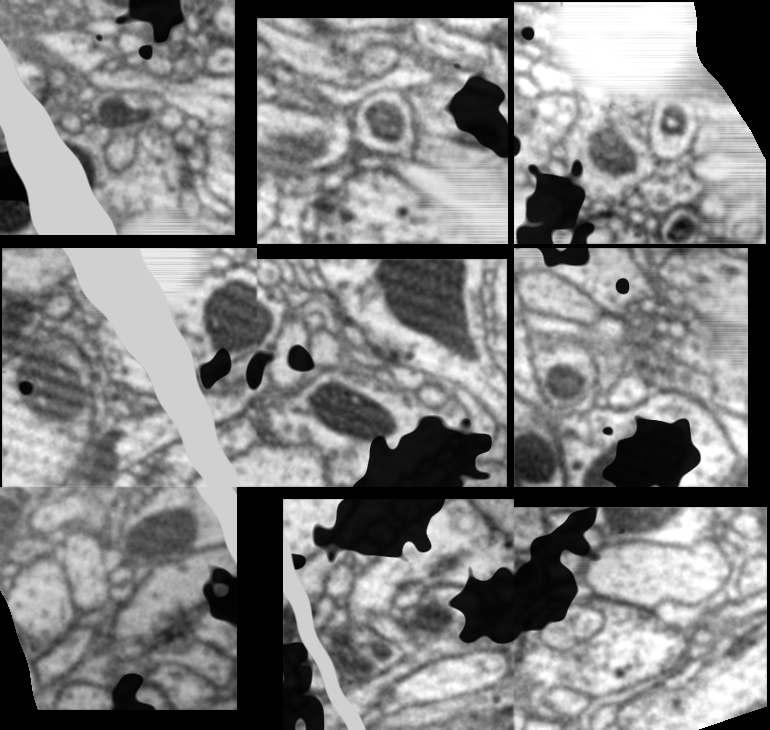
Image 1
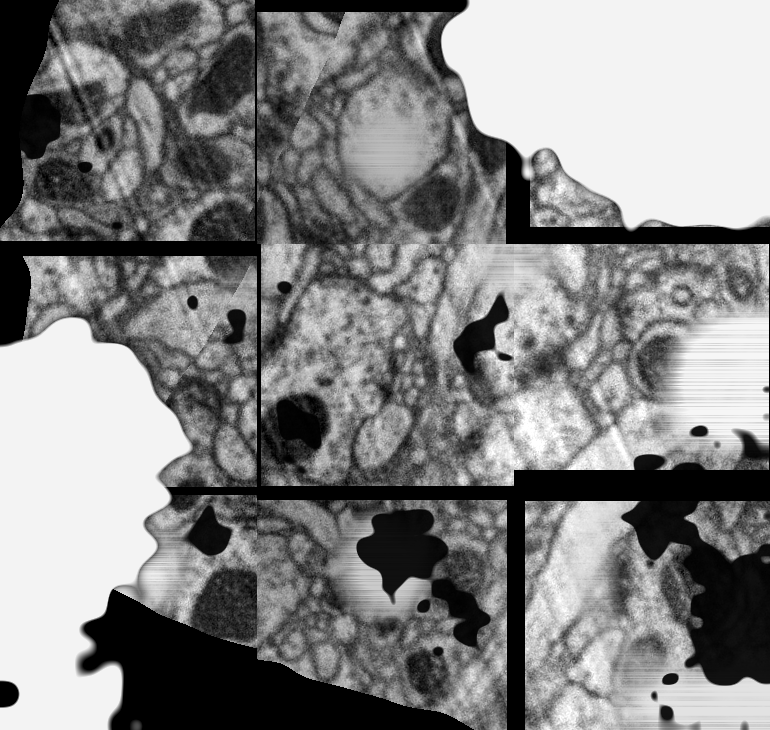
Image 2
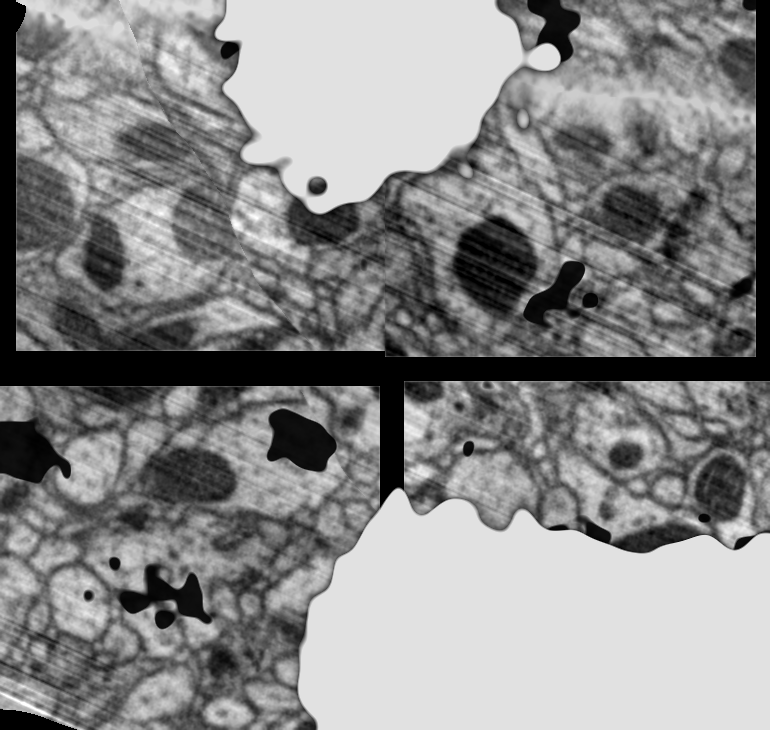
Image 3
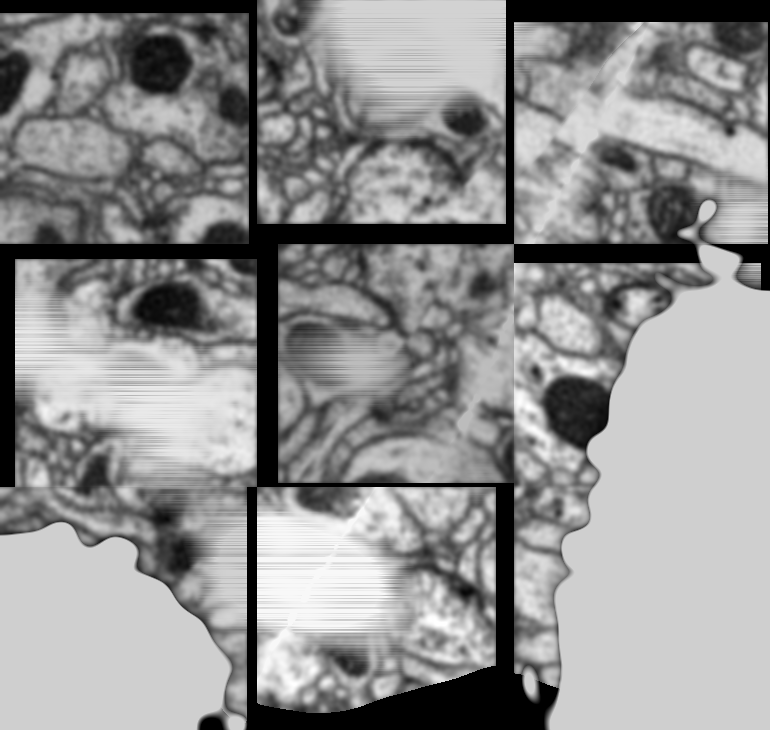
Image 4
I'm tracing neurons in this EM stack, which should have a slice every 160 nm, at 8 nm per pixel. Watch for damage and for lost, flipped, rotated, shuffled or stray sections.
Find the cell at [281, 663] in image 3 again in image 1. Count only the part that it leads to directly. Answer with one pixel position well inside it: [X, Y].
[444, 680]

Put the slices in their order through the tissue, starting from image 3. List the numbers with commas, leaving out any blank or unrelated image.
3, 1, 4, 2

